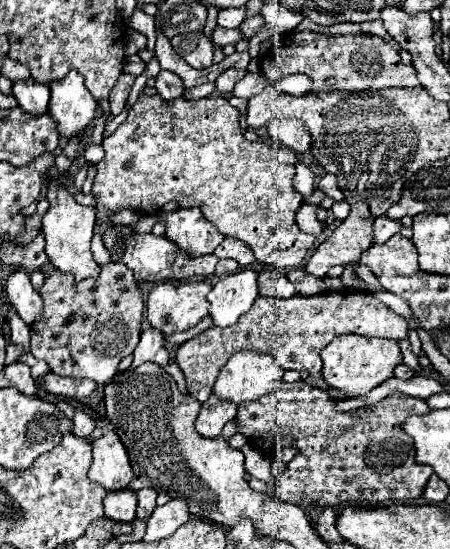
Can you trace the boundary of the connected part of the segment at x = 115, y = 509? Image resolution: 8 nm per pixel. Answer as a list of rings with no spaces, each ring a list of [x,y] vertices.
[[[130,489],[106,493],[104,497],[104,511],[108,519],[122,521],[122,523],[132,523],[136,519],[136,493]]]

